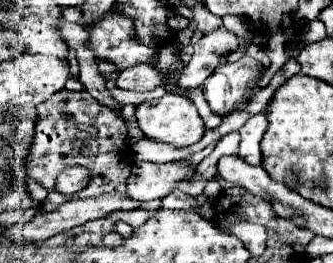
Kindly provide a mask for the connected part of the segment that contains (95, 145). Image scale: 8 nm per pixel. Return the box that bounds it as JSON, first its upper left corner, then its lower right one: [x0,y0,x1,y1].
[27,89,133,213]

